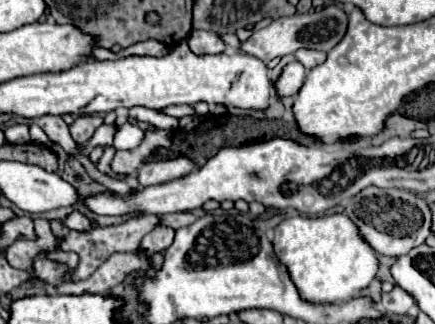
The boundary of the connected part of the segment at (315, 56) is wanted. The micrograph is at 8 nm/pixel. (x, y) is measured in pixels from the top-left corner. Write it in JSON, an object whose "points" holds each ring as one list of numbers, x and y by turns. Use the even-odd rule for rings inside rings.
{"points":[[299,49,295,53,297,61,301,61,305,65,305,69,313,69,317,65,321,65,325,59,327,59,327,53,325,51,311,51,311,49]]}

